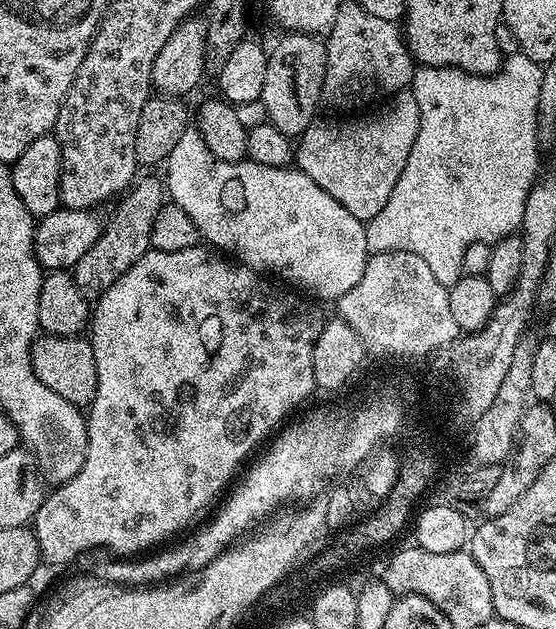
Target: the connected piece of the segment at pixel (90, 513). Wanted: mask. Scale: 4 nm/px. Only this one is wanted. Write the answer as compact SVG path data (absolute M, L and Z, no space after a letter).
M197 244L182 248L182 252L162 252L149 248L125 274L118 276L118 280L114 280L114 284L110 284L110 288L95 299L94 309L90 314L90 341L94 348L94 364L98 368L98 392L86 410L86 460L78 476L74 476L69 482L59 483L53 489L56 491L53 494L51 491L45 497L42 508L38 508L34 519L40 556L47 565L49 562L52 566L64 566L87 550L113 550L111 553L116 556L136 556L175 539L180 534L179 530L187 531L197 521L195 518L216 497L219 499L229 489L228 481L237 477L236 469L245 465L244 457L265 437L264 442L288 418L286 416L291 410L298 409L314 394L314 344L320 335L322 317L320 318L319 312L311 306L311 301L279 288L284 289L265 275L251 270L249 266L229 260L223 253L207 245Z

